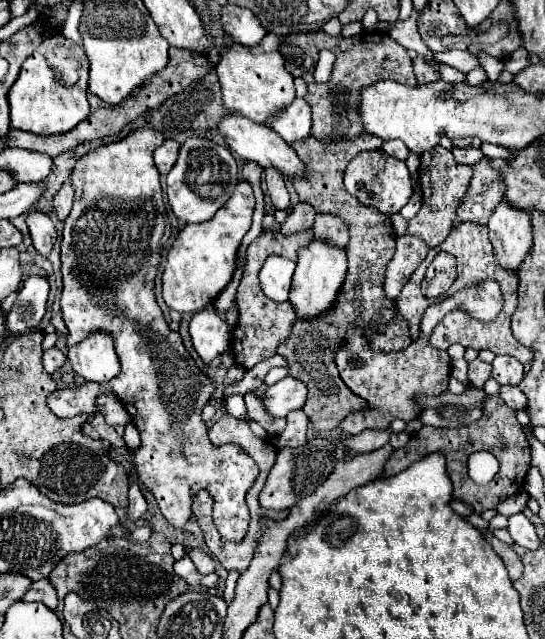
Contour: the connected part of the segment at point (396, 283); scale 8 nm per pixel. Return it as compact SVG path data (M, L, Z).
M405 234L397 238L397 250L387 266L387 276L385 276L385 292L389 298L399 296L405 282L425 260L427 250L429 248L423 246L423 240L415 238L415 234Z

